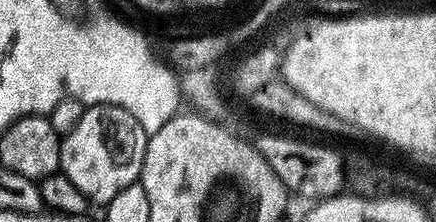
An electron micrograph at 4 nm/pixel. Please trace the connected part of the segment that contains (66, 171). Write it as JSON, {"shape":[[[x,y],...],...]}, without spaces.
{"shape":[[[107,103],[87,106],[76,129],[61,136],[61,174],[66,175],[91,204],[104,205],[112,201],[120,189],[128,189],[128,185],[141,180],[147,138],[148,132],[136,117],[132,117],[132,113]]]}

